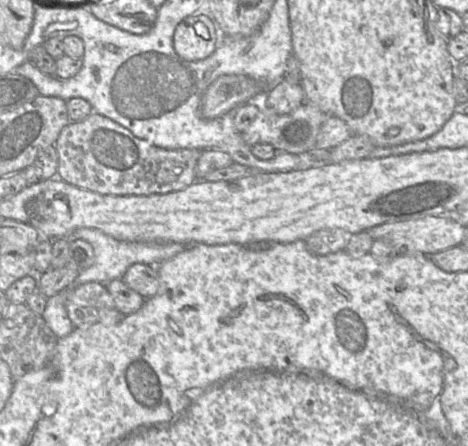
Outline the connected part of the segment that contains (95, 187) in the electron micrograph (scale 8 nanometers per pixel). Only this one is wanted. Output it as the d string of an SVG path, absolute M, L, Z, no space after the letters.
M93 113L79 122L70 122L61 131L54 147L58 153L57 177L78 188L105 195L154 195L183 190L197 181L199 149L163 149L135 137L127 128Z

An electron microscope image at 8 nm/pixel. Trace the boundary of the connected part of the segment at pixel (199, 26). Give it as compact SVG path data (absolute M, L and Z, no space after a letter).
M192 15L182 20L173 36L174 50L188 61L209 57L217 48L213 21L205 15Z

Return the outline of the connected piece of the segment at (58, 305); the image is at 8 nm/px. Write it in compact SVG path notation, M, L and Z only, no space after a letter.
M76 278L70 287L59 292L53 297L47 298L46 307L42 317L55 336L58 337L58 339L68 337L75 330L75 327L68 317L65 306L66 293L74 287L88 282L89 281L79 282Z

